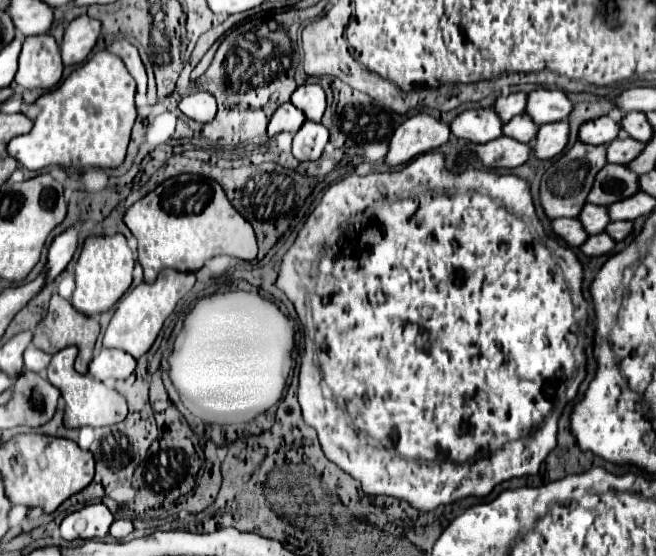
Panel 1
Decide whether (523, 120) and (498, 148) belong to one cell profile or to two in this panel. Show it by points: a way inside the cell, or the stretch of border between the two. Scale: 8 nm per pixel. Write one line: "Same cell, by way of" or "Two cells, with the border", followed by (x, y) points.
Two cells, with the border (502, 136), (508, 135), (510, 138), (518, 139), (523, 143), (533, 144)

